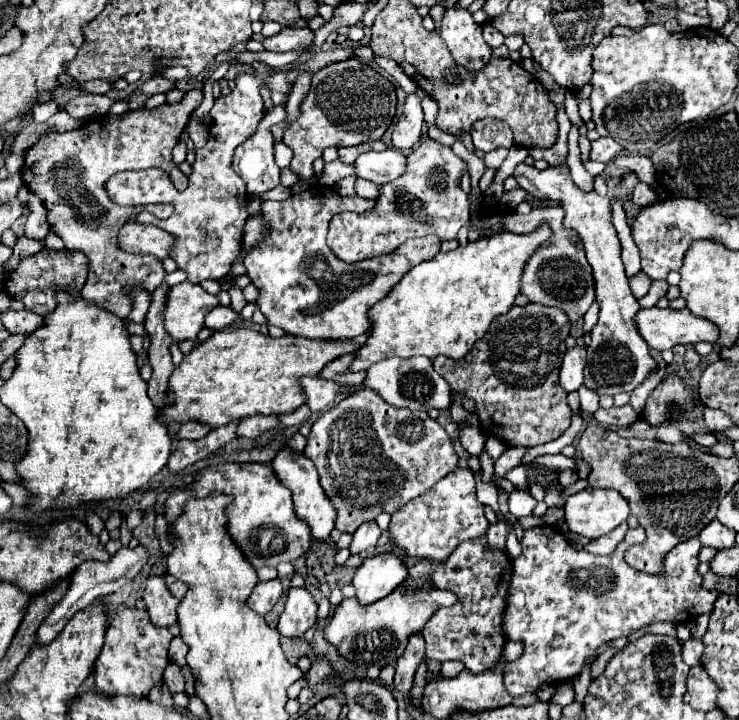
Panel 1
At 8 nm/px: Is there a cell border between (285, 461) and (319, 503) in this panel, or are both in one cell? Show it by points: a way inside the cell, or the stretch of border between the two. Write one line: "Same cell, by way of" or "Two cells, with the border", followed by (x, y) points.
Same cell, by way of (303, 483)

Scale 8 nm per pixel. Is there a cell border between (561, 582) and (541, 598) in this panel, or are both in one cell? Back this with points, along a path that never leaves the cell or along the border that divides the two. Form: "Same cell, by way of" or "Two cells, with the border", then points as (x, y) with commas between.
Same cell, by way of (550, 588)

